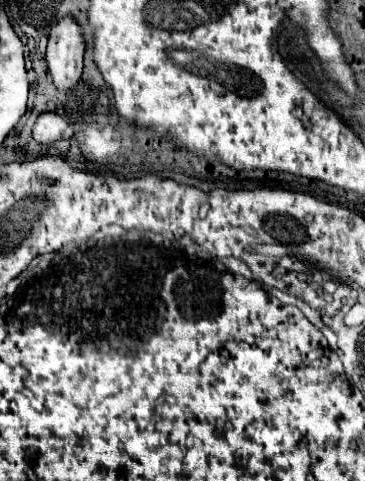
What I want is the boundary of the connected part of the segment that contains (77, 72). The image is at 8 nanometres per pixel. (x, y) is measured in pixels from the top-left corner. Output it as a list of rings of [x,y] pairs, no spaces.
[[[65,16],[51,28],[47,44],[47,64],[59,92],[71,90],[81,78],[83,54],[83,28],[77,24],[77,20],[73,20],[73,16]]]

